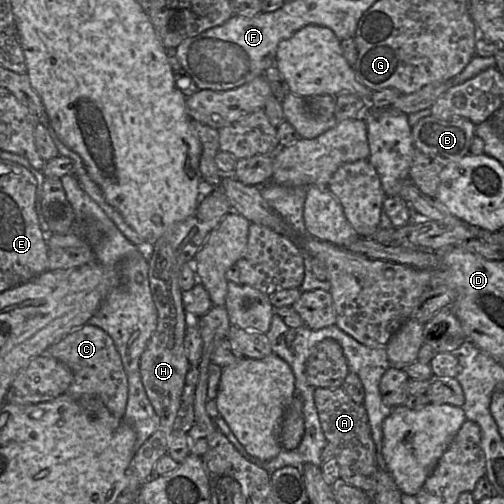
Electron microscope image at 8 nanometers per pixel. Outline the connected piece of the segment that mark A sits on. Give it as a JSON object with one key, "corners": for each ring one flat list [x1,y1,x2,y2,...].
{"corners":[[342,387,315,388,314,401,326,439,334,446,341,482,373,493,377,486,379,468,365,406,354,402]]}

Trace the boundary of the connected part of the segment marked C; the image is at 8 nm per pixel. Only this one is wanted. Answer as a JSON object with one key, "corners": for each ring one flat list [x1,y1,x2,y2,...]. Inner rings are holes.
{"corners":[[85,324,48,348,46,354,67,365,73,373,73,381,65,394,77,402,84,395,95,396,116,418,124,417,128,399,127,375,113,339,102,328]]}

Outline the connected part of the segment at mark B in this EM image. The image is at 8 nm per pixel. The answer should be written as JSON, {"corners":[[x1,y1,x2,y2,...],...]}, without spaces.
{"corners":[[429,115,412,127,414,146,444,167,470,154,475,126,462,116,440,119]]}

